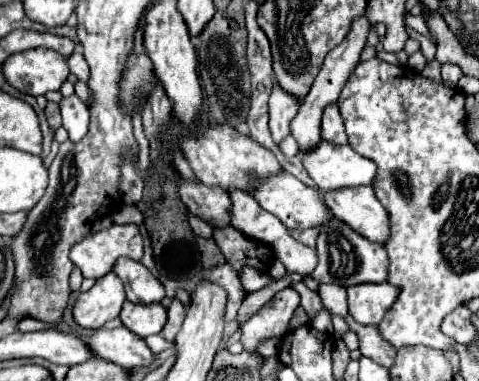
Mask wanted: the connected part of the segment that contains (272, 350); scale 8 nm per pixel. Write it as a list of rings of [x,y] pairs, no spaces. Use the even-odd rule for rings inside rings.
[[[269,339],[258,347],[257,352],[264,357],[274,357],[279,352],[279,345],[278,339]]]

